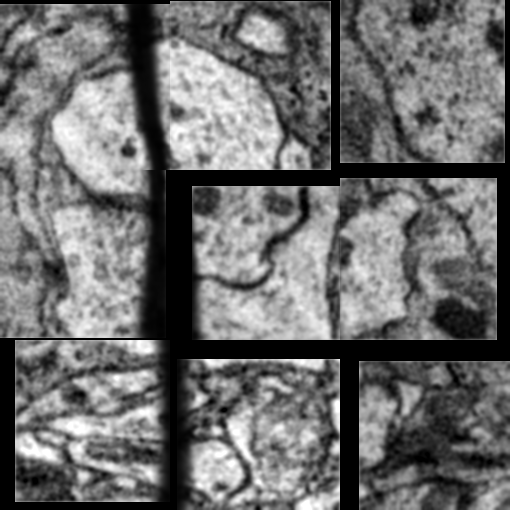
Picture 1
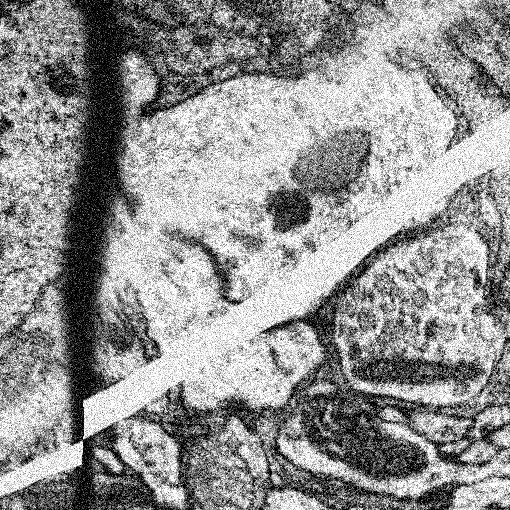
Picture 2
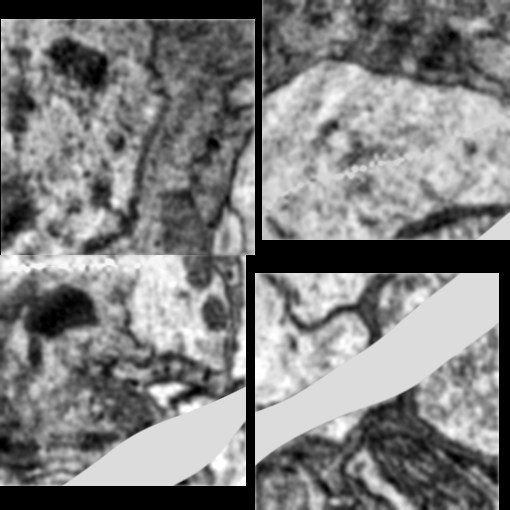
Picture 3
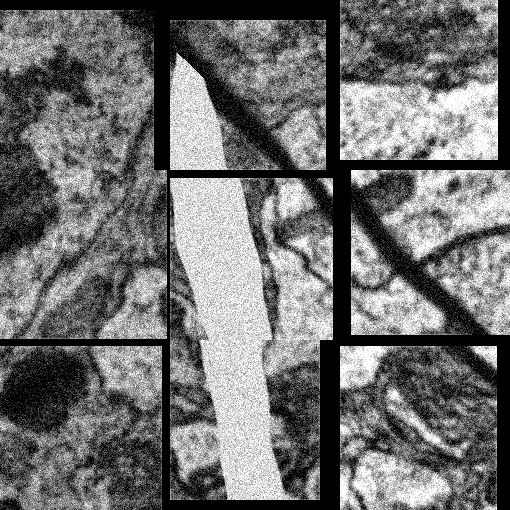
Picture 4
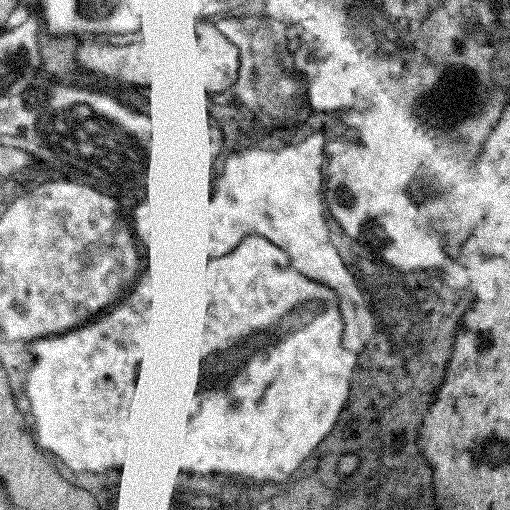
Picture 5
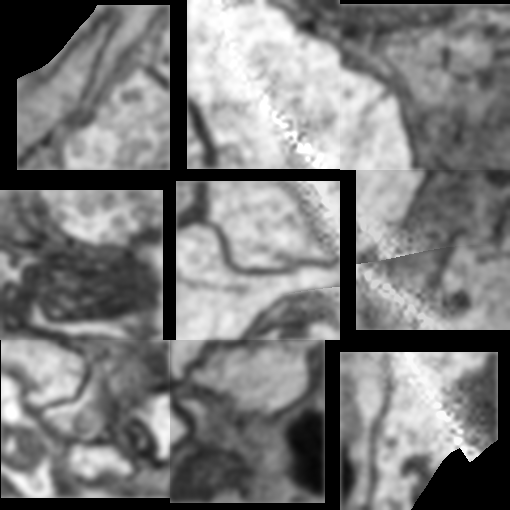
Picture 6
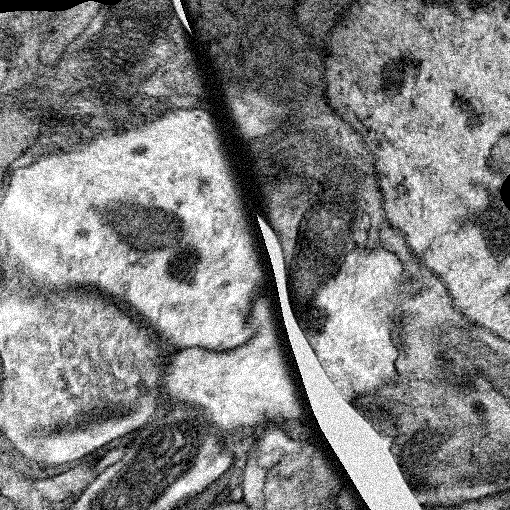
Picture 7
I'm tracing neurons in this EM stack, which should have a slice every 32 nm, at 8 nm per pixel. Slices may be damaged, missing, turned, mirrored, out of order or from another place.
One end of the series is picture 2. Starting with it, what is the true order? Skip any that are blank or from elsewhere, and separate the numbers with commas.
2, 7, 1, 3, 5, 6, 4

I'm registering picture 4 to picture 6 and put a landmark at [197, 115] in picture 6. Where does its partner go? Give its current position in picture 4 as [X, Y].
[452, 243]

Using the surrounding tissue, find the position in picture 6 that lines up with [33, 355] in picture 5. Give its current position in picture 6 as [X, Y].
[163, 60]

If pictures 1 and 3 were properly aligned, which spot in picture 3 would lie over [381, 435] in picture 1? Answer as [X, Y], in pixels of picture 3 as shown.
[218, 472]

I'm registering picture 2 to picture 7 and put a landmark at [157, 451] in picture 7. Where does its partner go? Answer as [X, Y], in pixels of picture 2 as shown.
[351, 424]

